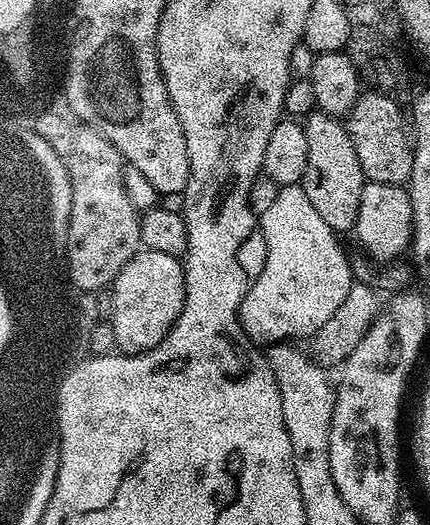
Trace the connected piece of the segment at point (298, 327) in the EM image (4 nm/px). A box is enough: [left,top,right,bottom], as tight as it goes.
[239,184,353,347]

